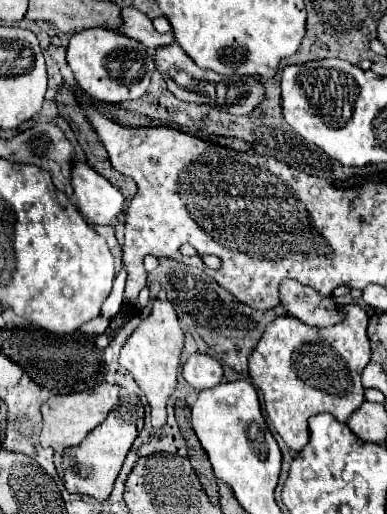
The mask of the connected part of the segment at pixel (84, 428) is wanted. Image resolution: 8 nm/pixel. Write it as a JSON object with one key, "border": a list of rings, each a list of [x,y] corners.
{"border":[[[99,384],[89,392],[79,392],[79,394],[67,394],[67,396],[51,396],[41,412],[43,412],[43,432],[41,432],[41,446],[77,446],[83,442],[83,438],[97,428],[111,408],[119,400],[121,386],[117,384]]]}

